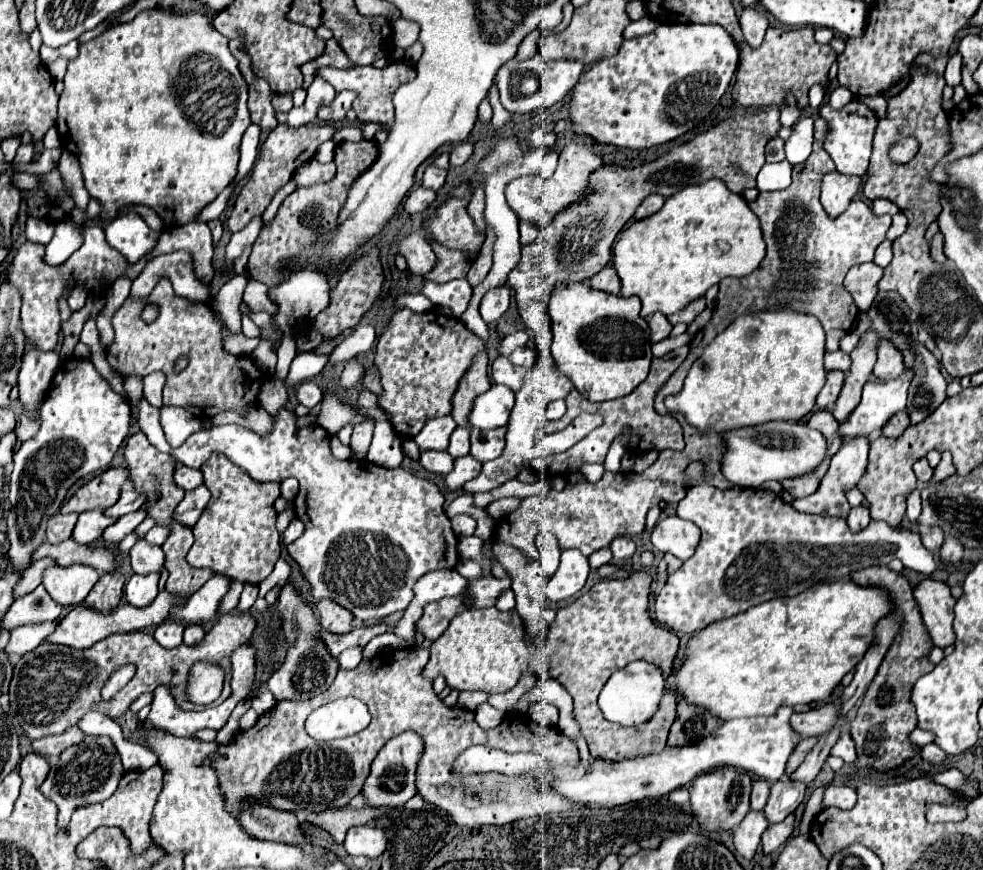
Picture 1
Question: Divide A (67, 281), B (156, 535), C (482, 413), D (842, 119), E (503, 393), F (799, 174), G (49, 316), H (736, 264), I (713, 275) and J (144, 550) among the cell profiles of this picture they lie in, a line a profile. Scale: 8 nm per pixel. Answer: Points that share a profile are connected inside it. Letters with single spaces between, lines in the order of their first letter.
A G
B
C E
D
F
H I
J

